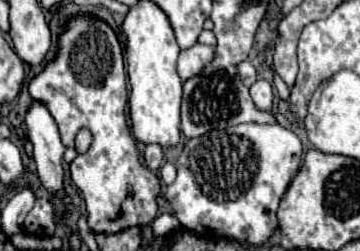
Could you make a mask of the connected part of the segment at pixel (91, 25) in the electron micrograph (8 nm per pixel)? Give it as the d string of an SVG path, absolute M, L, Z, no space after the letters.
M80 16L68 22L68 30L60 36L60 54L30 82L30 96L34 102L42 102L52 118L58 124L60 138L64 146L74 146L74 136L80 128L88 128L94 136L88 152L78 154L70 164L72 182L80 188L86 210L88 210L88 226L94 234L116 234L126 228L144 228L148 226L156 214L158 204L156 198L160 194L160 180L154 172L150 172L142 162L136 148L136 142L128 130L124 104L128 102L126 88L126 72L122 64L122 50L114 30L92 16Z

